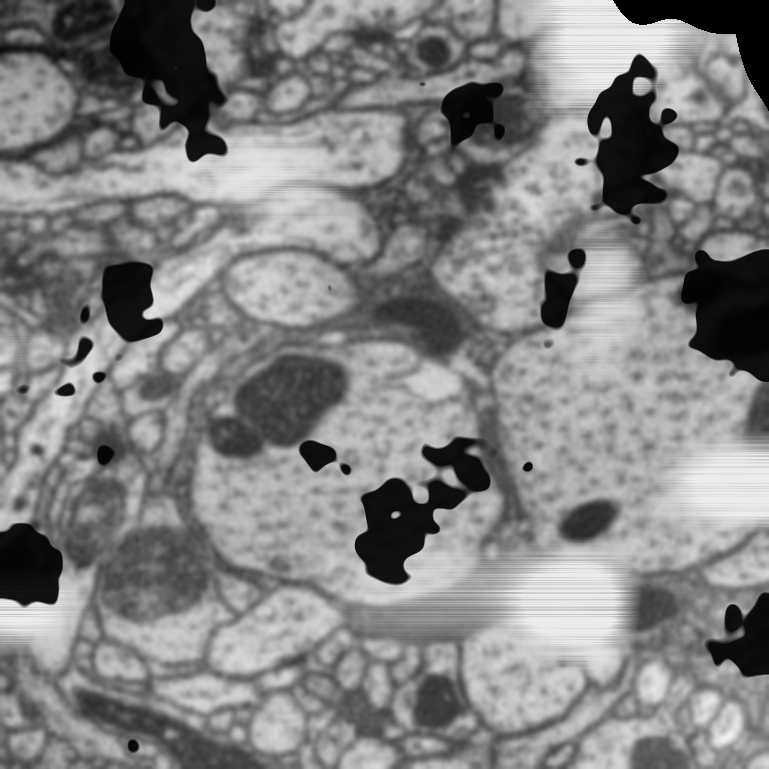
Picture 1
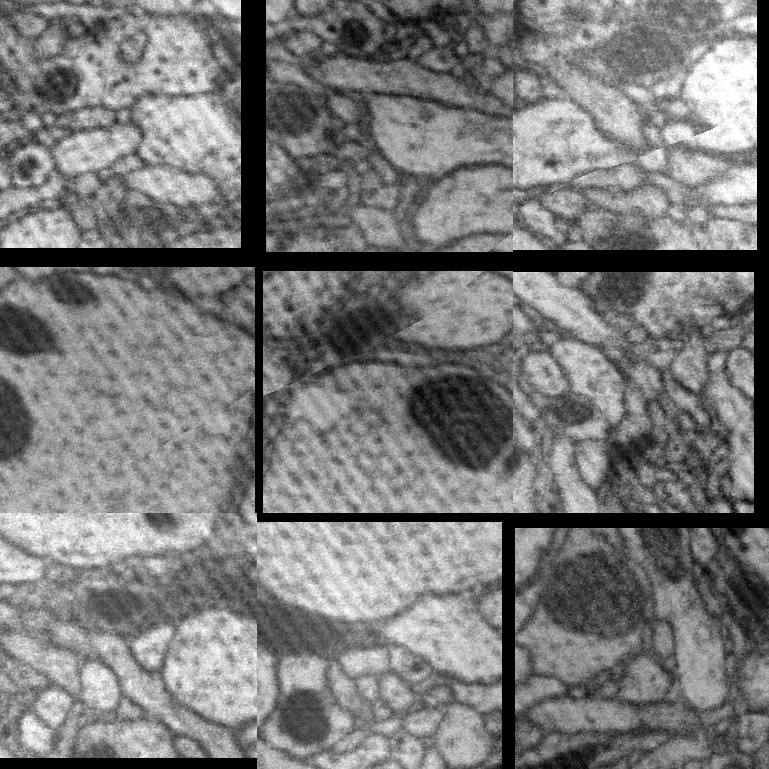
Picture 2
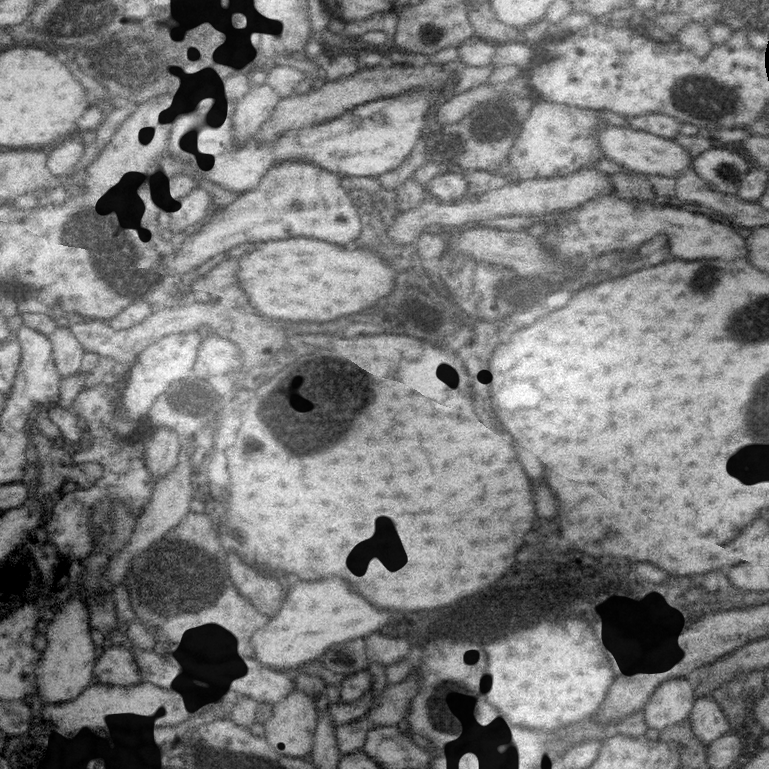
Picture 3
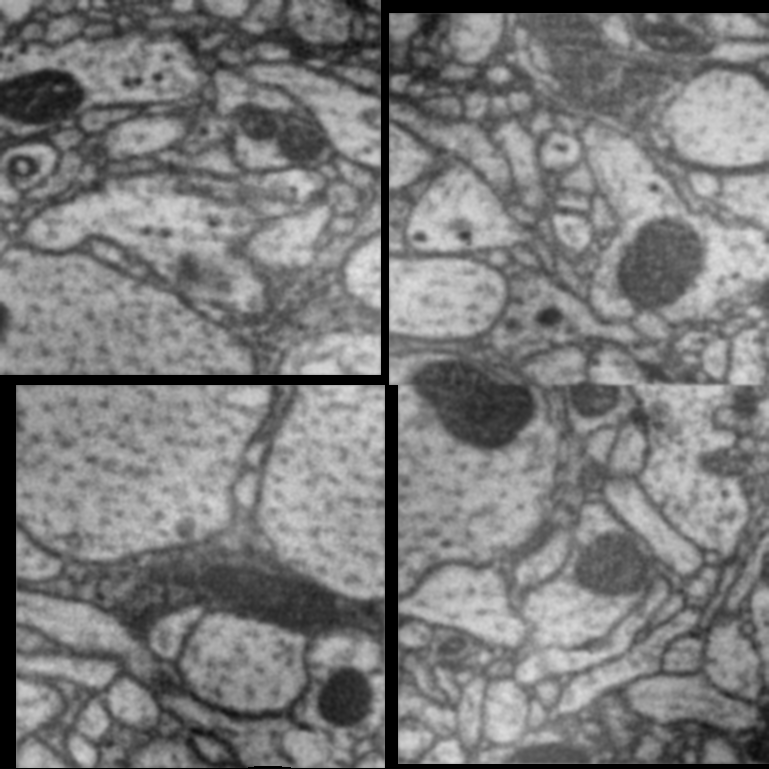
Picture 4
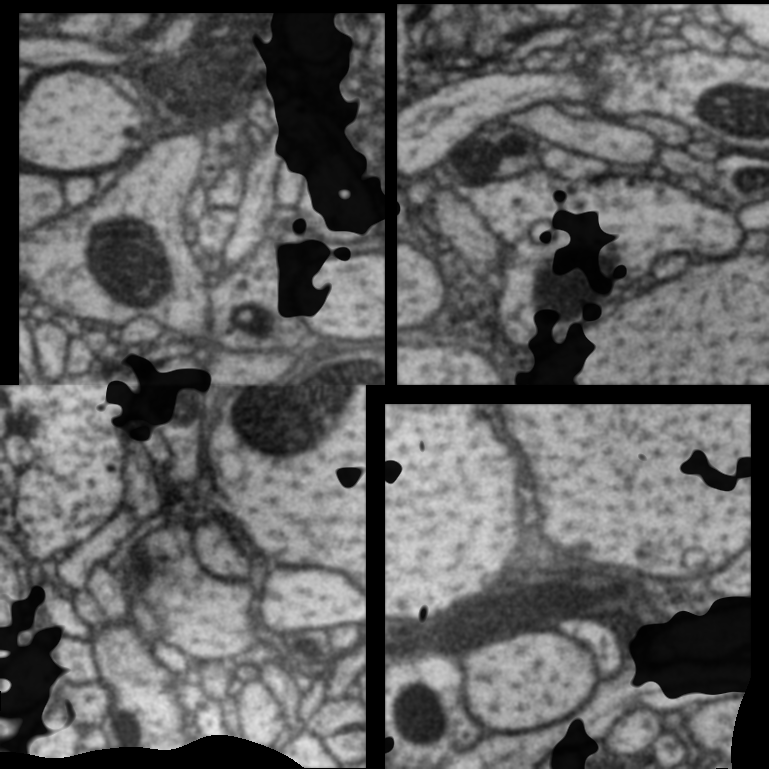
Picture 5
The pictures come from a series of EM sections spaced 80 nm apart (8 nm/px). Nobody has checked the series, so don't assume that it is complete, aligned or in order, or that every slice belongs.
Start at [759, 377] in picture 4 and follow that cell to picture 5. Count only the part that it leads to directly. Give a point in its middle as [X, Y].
[51, 341]

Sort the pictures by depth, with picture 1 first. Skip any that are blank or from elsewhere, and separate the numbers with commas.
1, 2, 3, 4, 5

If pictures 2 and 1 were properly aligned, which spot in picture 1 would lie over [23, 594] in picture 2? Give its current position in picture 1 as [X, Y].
[730, 598]

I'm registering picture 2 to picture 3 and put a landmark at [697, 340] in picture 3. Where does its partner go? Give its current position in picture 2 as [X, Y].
[70, 348]

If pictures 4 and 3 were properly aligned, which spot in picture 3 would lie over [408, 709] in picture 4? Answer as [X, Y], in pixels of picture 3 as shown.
[387, 720]

